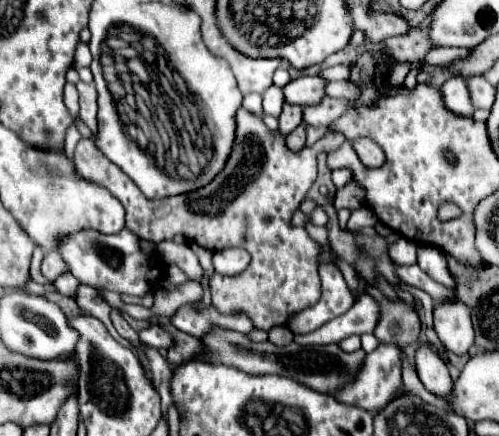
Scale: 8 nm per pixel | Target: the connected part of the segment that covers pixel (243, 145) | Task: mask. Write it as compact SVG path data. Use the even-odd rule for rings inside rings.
M240 108L236 114L236 140L232 144L232 152L224 168L214 176L212 182L208 182L206 186L198 190L160 198L160 200L148 200L140 192L140 188L116 164L112 164L110 160L106 160L106 156L102 156L102 150L96 146L92 138L78 142L76 152L74 152L74 166L84 180L104 186L114 198L122 202L126 210L126 228L140 238L146 238L158 244L162 240L170 240L180 234L188 238L190 242L196 242L198 246L212 250L212 252L232 248L232 246L244 248L252 256L252 260L242 274L212 276L212 286L210 286L212 302L220 312L224 314L230 314L234 310L246 312L250 320L254 322L254 328L270 330L274 324L286 324L290 314L300 312L318 300L320 280L318 280L316 256L320 254L320 246L308 236L306 228L292 226L292 214L300 206L300 202L306 198L318 174L316 152L308 146L298 152L292 152L286 146L286 136L282 132L268 130L262 118L250 114L246 108Z

